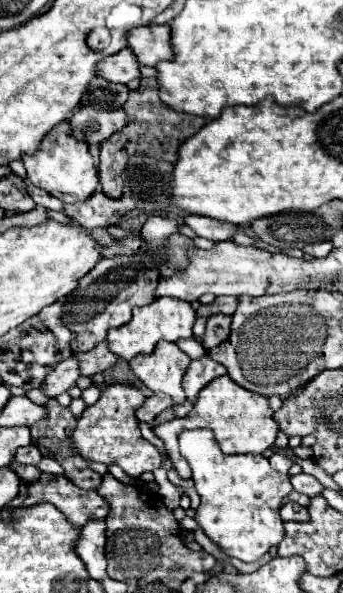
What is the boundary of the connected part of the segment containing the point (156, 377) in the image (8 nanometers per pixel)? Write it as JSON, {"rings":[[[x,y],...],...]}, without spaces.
{"rings":[[[160,341],[152,355],[138,355],[128,361],[136,377],[154,393],[166,393],[174,405],[184,403],[182,377],[188,369],[190,357],[178,349],[176,343]]]}

